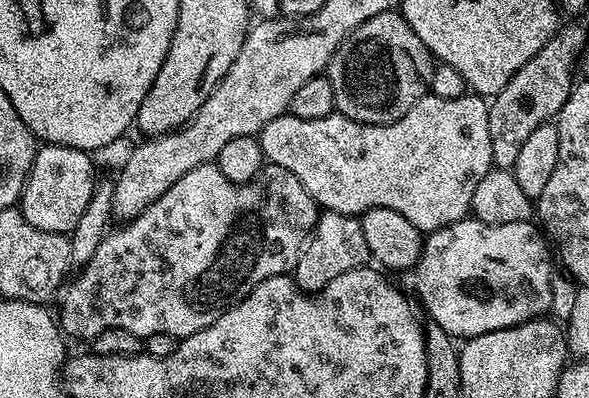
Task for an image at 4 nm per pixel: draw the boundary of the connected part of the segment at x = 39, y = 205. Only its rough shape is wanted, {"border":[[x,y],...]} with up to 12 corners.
{"border":[[36,148],[25,219],[70,235],[97,175],[86,149]]}

